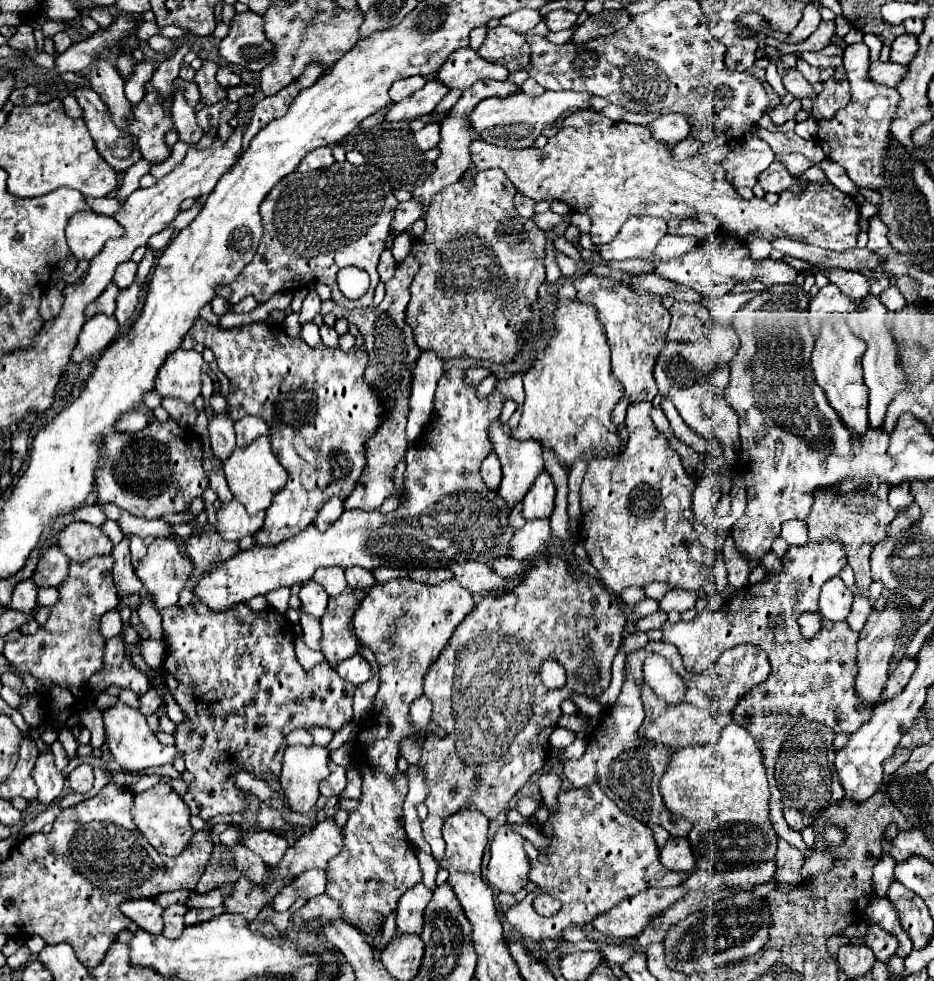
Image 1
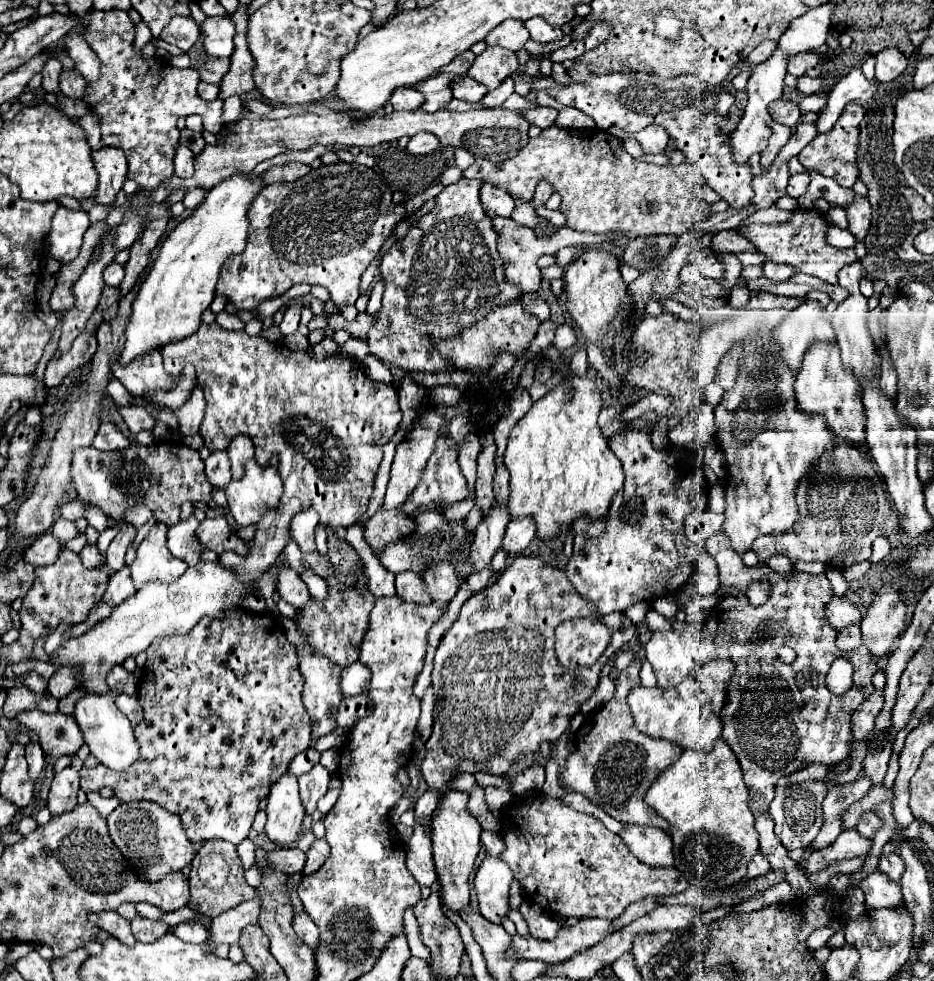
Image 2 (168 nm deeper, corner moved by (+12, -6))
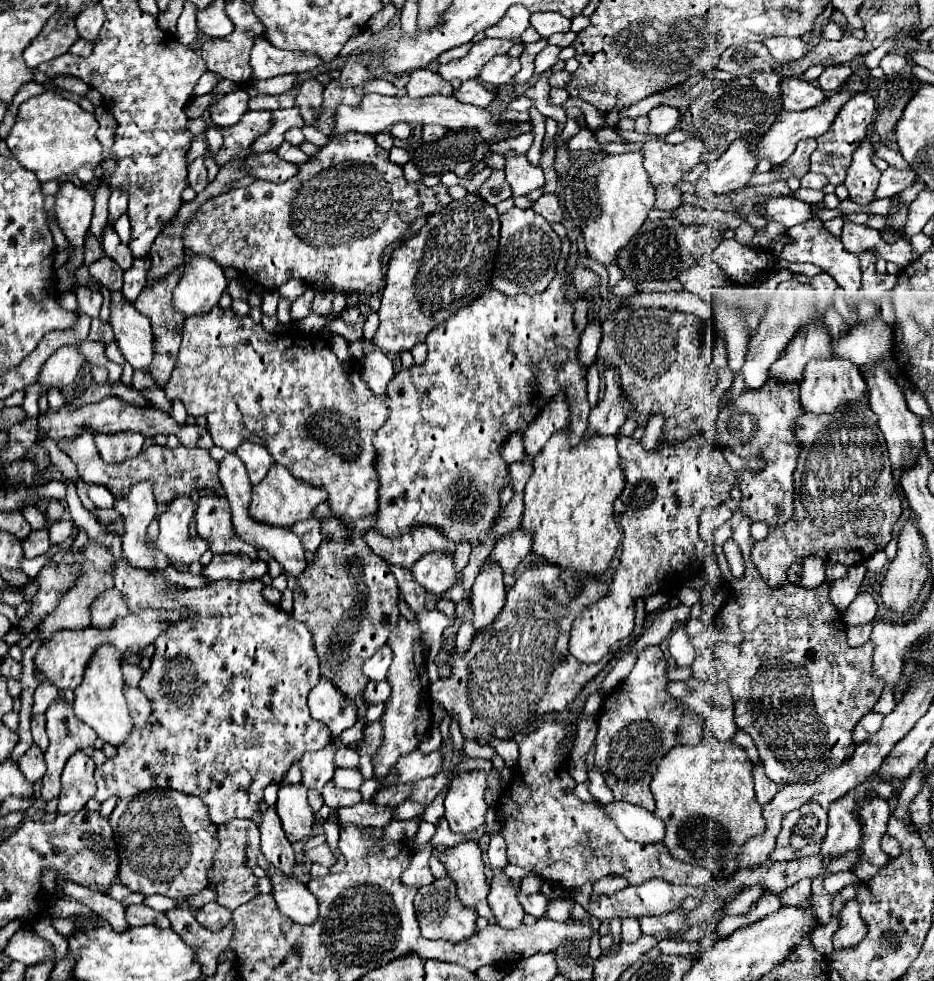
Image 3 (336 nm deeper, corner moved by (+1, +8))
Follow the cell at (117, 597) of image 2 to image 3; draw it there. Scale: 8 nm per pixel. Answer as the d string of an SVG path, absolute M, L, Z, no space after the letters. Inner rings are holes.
M115 587L107 589L107 593L101 593L91 603L91 625L95 627L111 627L111 623L117 617L125 617L125 615L129 615L127 599Z

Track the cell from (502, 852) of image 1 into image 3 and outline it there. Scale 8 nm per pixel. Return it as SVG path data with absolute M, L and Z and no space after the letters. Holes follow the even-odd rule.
M493 869L491 891L487 895L489 907L497 919L497 925L503 929L515 929L523 921L523 907L517 899L517 887L513 887L511 879L503 869Z

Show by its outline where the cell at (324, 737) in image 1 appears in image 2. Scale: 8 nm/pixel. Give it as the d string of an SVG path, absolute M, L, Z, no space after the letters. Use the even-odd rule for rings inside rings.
M282 617L282 625L286 629L286 635L292 639L292 643L298 645L298 655L300 655L300 671L306 679L304 685L304 693L302 693L302 703L306 707L306 713L310 717L310 725L312 725L312 741L316 741L322 735L328 735L336 729L336 711L340 701L344 699L342 691L340 691L340 669L334 667L334 663L328 663L328 659L324 659L322 655L312 655L312 651L308 651L308 647L304 647L304 635L300 635L300 631L296 631L296 623L292 623L292 619Z

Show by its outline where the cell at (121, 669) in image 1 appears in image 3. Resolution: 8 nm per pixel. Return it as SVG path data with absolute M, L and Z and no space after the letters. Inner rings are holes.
M123 661L123 663L121 663L121 671L123 671L125 683L127 683L129 687L137 687L137 685L139 685L139 681L141 681L141 677L143 677L143 669L141 669L141 667L129 665L127 661Z

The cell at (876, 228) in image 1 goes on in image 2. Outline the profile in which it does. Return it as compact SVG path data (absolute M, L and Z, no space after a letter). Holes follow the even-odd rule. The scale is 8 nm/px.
M856 195L854 201L846 207L846 217L848 217L848 223L850 223L850 231L852 235L862 241L866 235L868 235L868 229L870 229L870 203L868 203L868 197L862 197L862 195Z

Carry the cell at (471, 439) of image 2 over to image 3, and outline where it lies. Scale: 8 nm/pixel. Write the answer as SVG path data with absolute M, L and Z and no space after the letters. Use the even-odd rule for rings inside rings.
M427 553L411 567L411 571L415 581L435 595L449 591L457 581L453 553Z

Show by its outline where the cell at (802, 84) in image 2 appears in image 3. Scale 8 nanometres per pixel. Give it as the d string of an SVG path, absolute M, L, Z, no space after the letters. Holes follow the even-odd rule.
M849 65L825 67L825 71L821 73L821 77L819 77L817 81L819 81L819 87L821 87L825 93L835 93L835 89L839 89L851 73L853 73L853 69L851 69Z

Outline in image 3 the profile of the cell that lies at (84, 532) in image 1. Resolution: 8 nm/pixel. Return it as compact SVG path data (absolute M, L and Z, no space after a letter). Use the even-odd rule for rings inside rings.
M49 529L31 531L31 535L27 539L23 539L23 551L25 551L27 559L35 559L39 555L45 555L49 549L51 549Z

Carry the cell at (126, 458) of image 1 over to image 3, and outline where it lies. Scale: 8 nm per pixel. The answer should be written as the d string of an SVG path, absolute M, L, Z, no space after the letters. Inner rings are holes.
M83 433L81 437L77 437L71 443L61 443L59 445L77 465L79 475L85 483L95 483L95 485L103 485L107 487L115 499L123 499L127 497L131 485L139 483L139 481L153 481L153 495L157 503L171 503L177 495L191 495L199 489L213 489L219 491L221 489L221 481L217 477L217 469L219 463L215 459L211 459L207 449L195 449L195 447L185 447L179 445L175 449L167 447L167 445L149 445L145 451L141 451L137 457L121 461L121 463L105 463L99 457L99 451L95 449L95 441L93 441L93 433Z

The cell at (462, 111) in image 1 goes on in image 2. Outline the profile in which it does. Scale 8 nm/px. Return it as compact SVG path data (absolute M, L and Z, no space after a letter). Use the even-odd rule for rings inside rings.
M508 77L508 79L504 79L504 83L496 91L488 91L484 95L482 103L486 107L500 107L512 93L514 93L514 81L512 81L512 77Z

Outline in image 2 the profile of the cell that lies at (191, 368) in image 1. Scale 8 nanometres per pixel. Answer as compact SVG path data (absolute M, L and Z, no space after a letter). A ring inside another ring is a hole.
M150 351L142 357L136 357L132 363L122 365L118 359L110 361L112 375L128 389L132 397L144 397L146 389L170 389L180 383L180 379L172 379L166 375L162 367L160 351Z

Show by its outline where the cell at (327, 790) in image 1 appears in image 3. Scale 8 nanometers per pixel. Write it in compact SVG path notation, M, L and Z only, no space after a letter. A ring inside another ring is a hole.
M327 745L325 749L319 749L315 753L305 753L301 757L301 767L303 767L303 785L307 789L323 791L323 787L331 781L337 765L333 761L335 757L335 747Z

